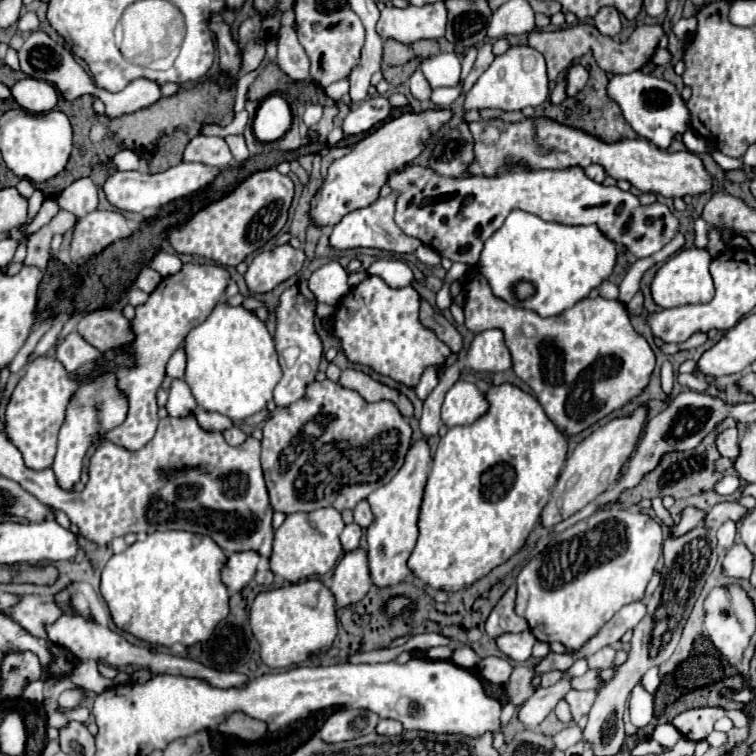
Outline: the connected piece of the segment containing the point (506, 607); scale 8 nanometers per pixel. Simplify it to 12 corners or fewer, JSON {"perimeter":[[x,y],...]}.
{"perimeter":[[512,585],[486,621],[486,633],[500,637],[528,629],[516,615]]}

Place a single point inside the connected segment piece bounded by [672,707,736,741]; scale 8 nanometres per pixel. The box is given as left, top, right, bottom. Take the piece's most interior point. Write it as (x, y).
(695, 724)

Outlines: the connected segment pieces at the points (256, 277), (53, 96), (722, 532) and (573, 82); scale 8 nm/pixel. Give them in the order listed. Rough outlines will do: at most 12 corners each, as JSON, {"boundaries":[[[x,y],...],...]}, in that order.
{"boundaries":[[[288,243],[260,253],[244,279],[266,293],[296,275],[306,255]],[[32,79],[16,83],[14,97],[30,111],[48,113],[58,103],[50,83]],[[724,523],[718,531],[718,545],[728,549],[736,539],[736,523]],[[578,63],[568,69],[568,95],[576,95],[588,81]]]}

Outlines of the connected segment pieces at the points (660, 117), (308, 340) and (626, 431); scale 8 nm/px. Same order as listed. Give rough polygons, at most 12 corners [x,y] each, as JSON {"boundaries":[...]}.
{"boundaries":[[[614,75],[608,95],[658,149],[690,129],[674,83]],[[308,281],[282,291],[276,407],[302,399],[324,353]],[[646,407],[576,445],[542,527],[572,517],[620,475]]]}

